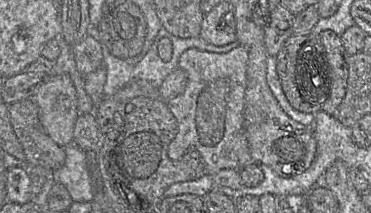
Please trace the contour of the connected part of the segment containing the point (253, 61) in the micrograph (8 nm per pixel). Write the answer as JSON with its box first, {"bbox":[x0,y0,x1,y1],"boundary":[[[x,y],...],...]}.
{"bbox":[244,44,317,177],"boundary":[[[255,44],[248,50],[244,131],[250,154],[256,163],[268,165],[282,177],[300,174],[312,165],[316,156],[317,143],[313,127],[305,126],[291,119],[272,94],[267,84],[269,55],[264,44]]]}

